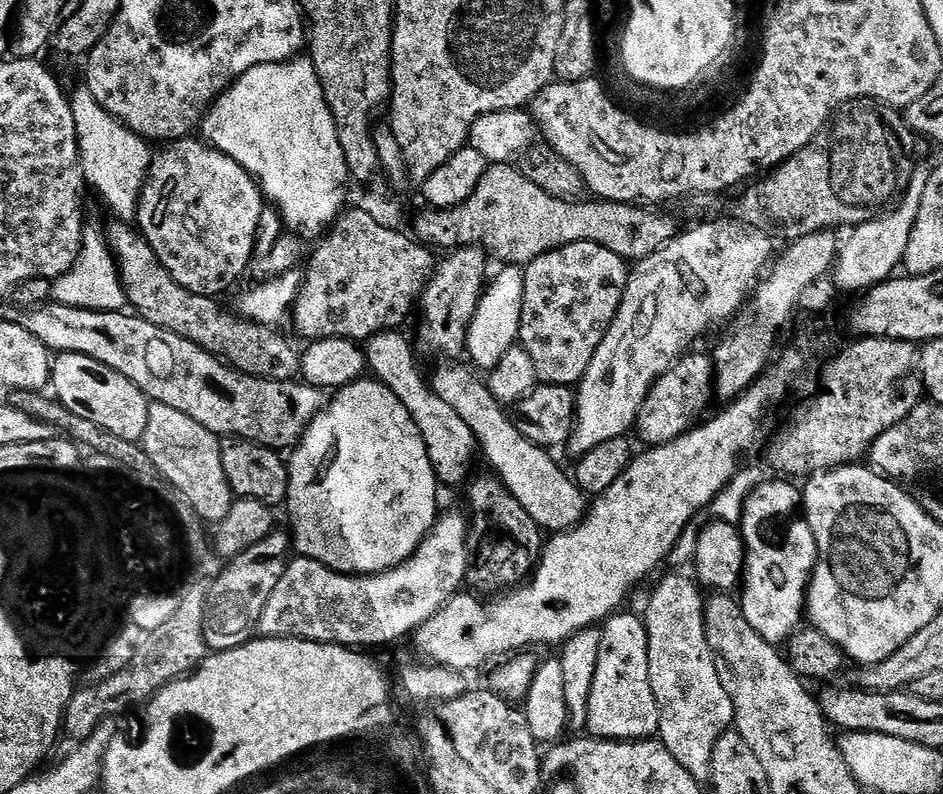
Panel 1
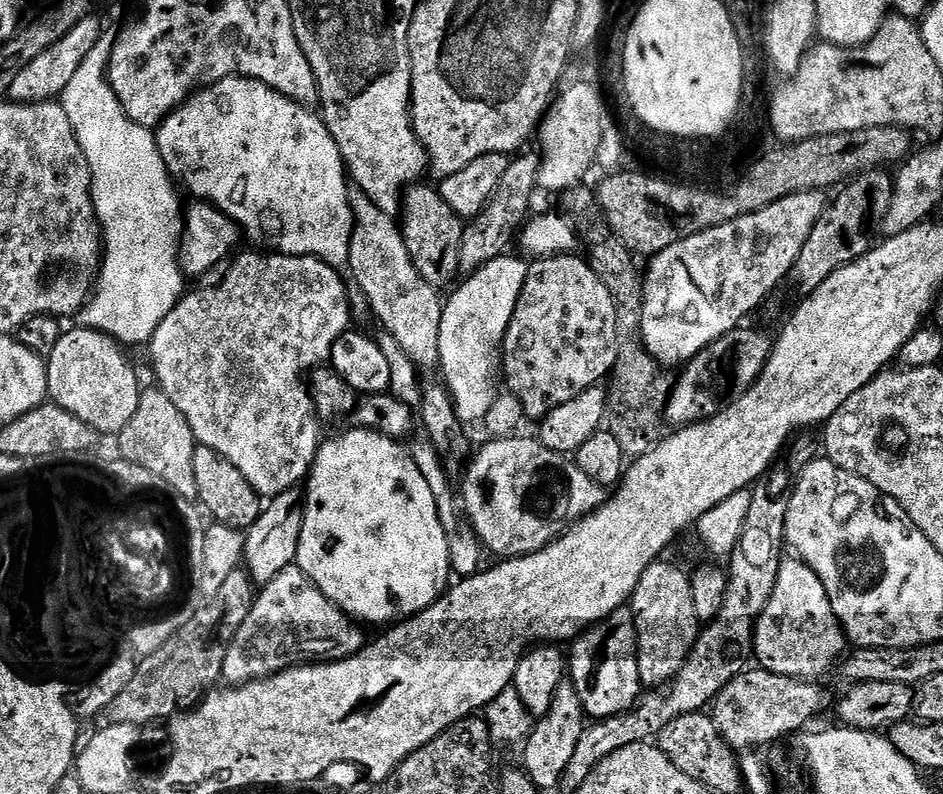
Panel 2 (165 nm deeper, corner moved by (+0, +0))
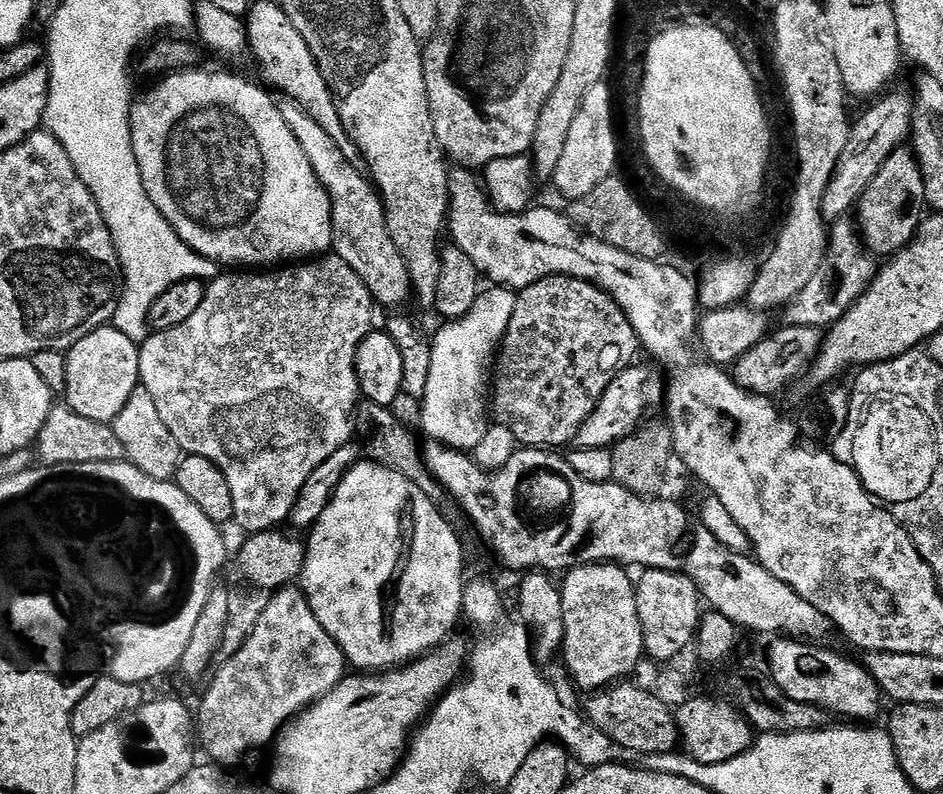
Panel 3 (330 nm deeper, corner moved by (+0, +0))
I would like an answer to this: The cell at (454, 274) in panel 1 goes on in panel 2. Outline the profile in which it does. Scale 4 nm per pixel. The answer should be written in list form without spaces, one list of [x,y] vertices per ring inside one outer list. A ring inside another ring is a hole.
[[[527,152],[517,155],[509,163],[498,190],[491,196],[487,206],[465,225],[460,252],[460,271],[463,275],[472,275],[482,265],[503,255],[509,249],[507,247],[511,240],[513,243],[521,225],[527,221],[530,202],[539,183],[541,162],[537,153]]]

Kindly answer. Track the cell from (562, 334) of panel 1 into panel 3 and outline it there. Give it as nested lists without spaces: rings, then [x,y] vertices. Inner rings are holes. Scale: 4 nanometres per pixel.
[[[573,276],[535,280],[529,288],[519,289],[514,314],[510,314],[508,329],[494,360],[496,389],[492,392],[491,415],[497,425],[510,430],[517,445],[563,449],[563,444],[573,443],[576,431],[598,406],[610,382],[637,359],[636,352],[640,351],[634,326],[630,326],[626,314],[603,288]]]

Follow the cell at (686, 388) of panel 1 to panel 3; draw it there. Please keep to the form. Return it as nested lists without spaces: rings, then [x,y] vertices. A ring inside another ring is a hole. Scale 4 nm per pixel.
[[[780,326],[780,329],[774,332],[765,335],[749,352],[742,354],[734,365],[734,379],[738,386],[769,398],[775,397],[775,392],[782,391],[791,380],[798,379],[803,372],[805,375],[822,343],[821,333],[815,328]]]

